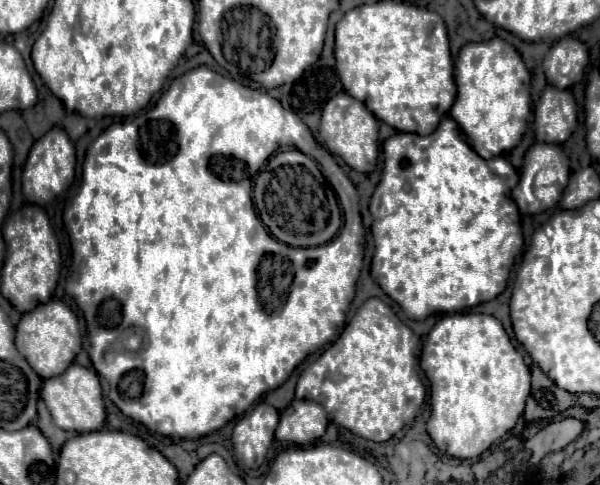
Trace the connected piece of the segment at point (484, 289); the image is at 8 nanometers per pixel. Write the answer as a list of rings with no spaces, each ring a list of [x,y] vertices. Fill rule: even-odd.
[[[449,116],[441,118],[441,124],[435,128],[435,132],[431,132],[429,136],[419,136],[419,134],[409,134],[409,132],[397,132],[391,138],[387,138],[383,142],[383,174],[381,180],[371,196],[369,210],[373,216],[373,224],[371,226],[372,242],[374,244],[374,254],[371,262],[370,273],[381,286],[381,290],[395,300],[407,318],[411,320],[425,320],[427,316],[437,313],[454,313],[463,312],[473,308],[483,302],[489,302],[493,298],[497,298],[505,286],[507,286],[507,278],[511,267],[515,263],[515,258],[522,254],[523,236],[521,232],[521,217],[517,208],[517,204],[511,199],[511,190],[519,182],[519,173],[512,166],[508,158],[505,156],[497,156],[490,160],[485,160],[481,156],[477,156],[477,152],[473,152],[473,148],[469,146],[463,130],[457,126],[457,122]]]

